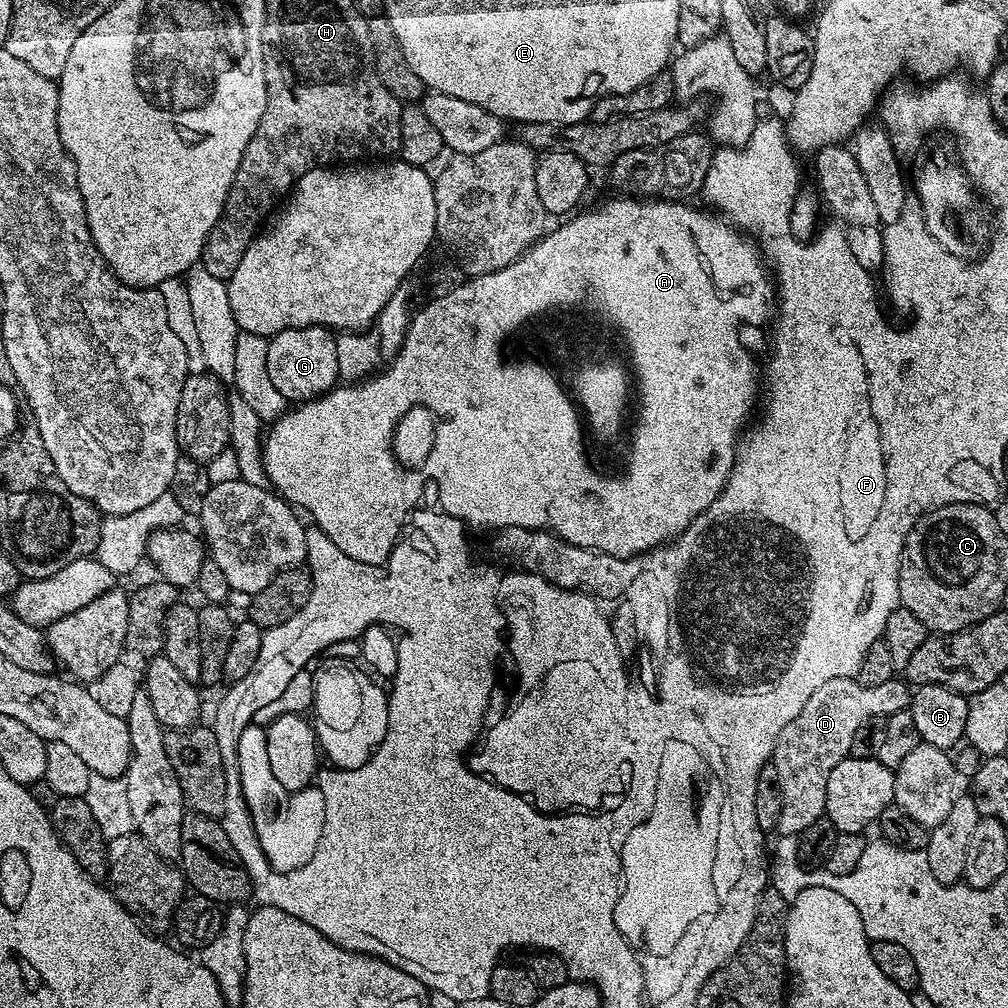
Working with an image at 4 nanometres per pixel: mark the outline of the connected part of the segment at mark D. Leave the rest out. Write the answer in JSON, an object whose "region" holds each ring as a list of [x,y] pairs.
{"region":[[[850,676],[830,678],[806,698],[806,706],[798,710],[794,719],[782,726],[770,761],[778,770],[782,790],[782,814],[778,818],[780,836],[799,837],[806,826],[814,826],[814,822],[824,816],[830,770],[848,757],[850,742],[854,742],[858,726],[875,716],[885,717],[907,709],[910,688],[899,679],[882,682],[882,686],[862,686],[859,680]]]}

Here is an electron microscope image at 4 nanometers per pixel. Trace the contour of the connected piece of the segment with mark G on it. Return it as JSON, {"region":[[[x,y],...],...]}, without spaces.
{"region":[[[319,324],[282,330],[269,339],[266,370],[285,402],[303,402],[323,397],[320,395],[330,391],[340,380],[336,336]]]}

